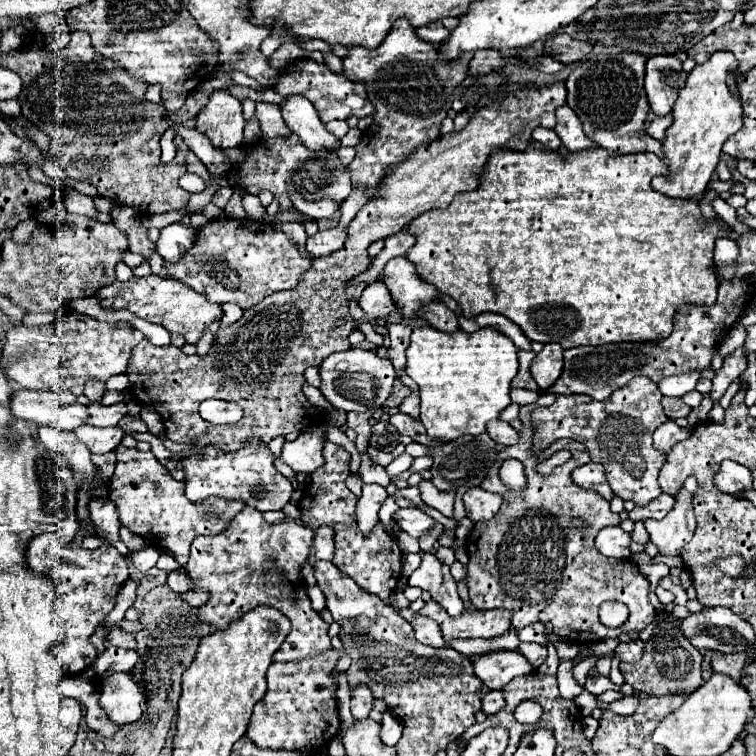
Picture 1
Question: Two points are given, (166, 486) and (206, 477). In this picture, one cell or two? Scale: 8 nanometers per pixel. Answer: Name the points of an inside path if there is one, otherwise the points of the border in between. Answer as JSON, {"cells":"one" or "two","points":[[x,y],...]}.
{"cells":"two","points":[[185,481],[185,495],[190,502],[196,503],[210,498],[210,496],[215,496],[226,498],[226,500],[241,500],[247,505]]}

